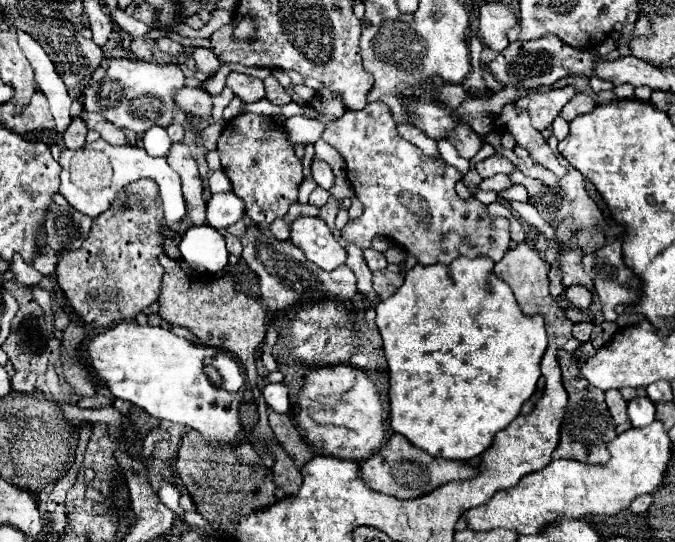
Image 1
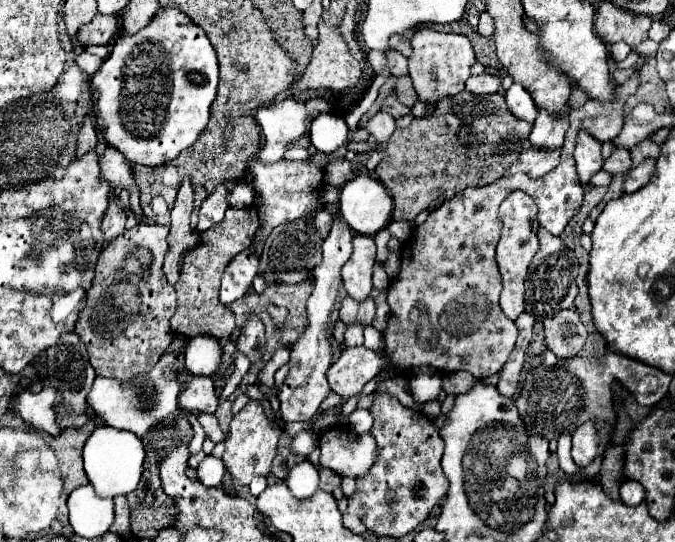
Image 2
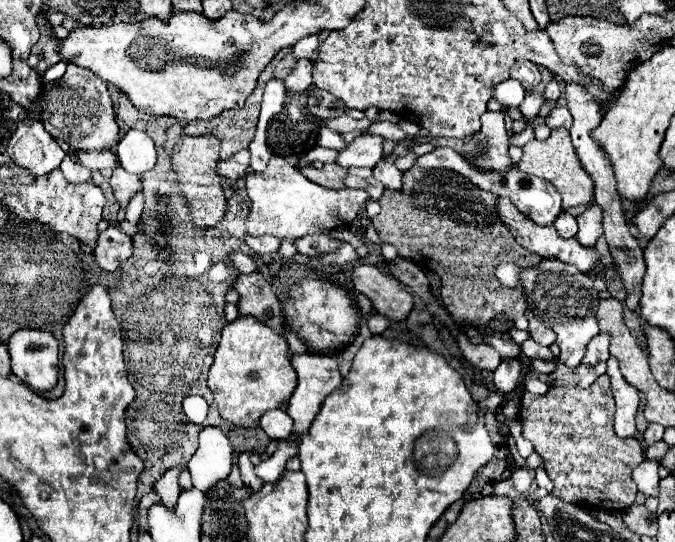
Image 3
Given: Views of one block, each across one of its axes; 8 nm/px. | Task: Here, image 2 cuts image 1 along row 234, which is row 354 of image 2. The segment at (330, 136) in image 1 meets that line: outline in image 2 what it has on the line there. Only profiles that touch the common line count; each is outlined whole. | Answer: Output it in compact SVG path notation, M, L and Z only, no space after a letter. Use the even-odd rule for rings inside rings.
M634 74L614 90L614 98L610 102L588 100L582 108L570 110L570 130L564 140L564 150L568 150L568 154L564 154L560 166L546 176L532 180L524 174L514 174L484 186L472 186L428 214L426 222L414 230L410 240L404 242L402 268L388 286L392 316L388 320L388 328L382 332L386 342L384 352L374 352L364 346L344 348L342 356L328 370L330 388L340 398L346 400L360 394L362 386L384 370L386 364L402 372L412 372L420 366L432 366L440 372L466 370L474 378L488 378L506 364L514 348L518 328L504 316L498 304L502 290L502 276L494 256L502 232L498 206L514 190L524 190L536 200L542 226L550 234L560 236L570 218L578 212L584 196L572 156L580 126L592 132L600 142L614 140L622 130L626 98L636 92L638 84L640 78Z

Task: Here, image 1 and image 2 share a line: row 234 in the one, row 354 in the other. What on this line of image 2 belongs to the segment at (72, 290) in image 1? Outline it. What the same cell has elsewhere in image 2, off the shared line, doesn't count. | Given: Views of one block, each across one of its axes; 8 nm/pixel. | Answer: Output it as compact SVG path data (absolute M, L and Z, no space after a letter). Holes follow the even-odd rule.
M136 224L134 228L126 230L122 236L118 236L114 242L110 242L98 262L96 262L96 276L92 282L92 288L86 294L86 306L78 316L76 328L74 332L80 336L82 344L86 346L88 354L90 354L90 364L96 370L96 376L108 376L108 378L118 378L122 380L124 386L128 386L134 378L148 374L156 360L160 360L160 356L168 350L170 340L174 338L172 330L170 330L170 318L176 312L176 292L174 288L164 280L164 272L162 272L162 262L164 262L164 254L168 252L168 228L166 226L158 226L158 224ZM124 290L136 290L140 296L140 314L120 314L118 306L122 306L122 302L118 302L114 298L114 292L124 292Z

